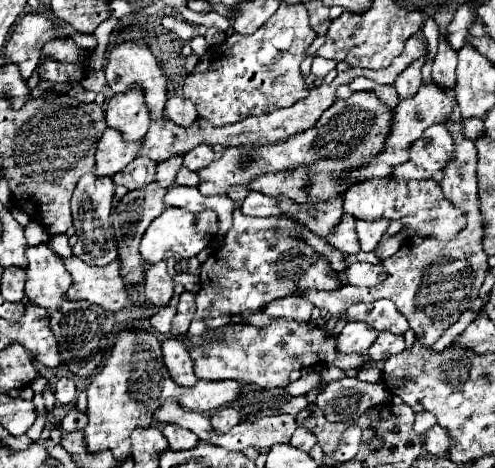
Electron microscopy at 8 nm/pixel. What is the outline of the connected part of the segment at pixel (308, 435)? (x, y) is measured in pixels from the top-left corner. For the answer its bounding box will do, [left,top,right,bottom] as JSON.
[291,427,317,451]

